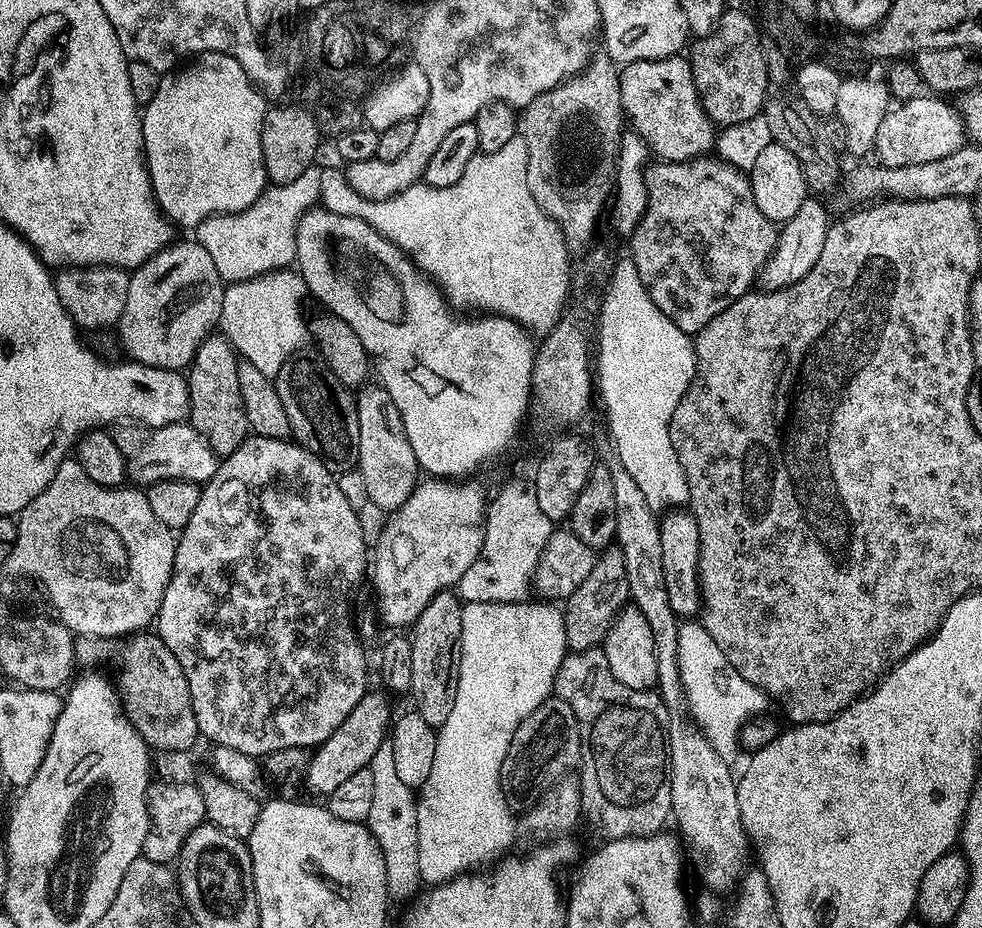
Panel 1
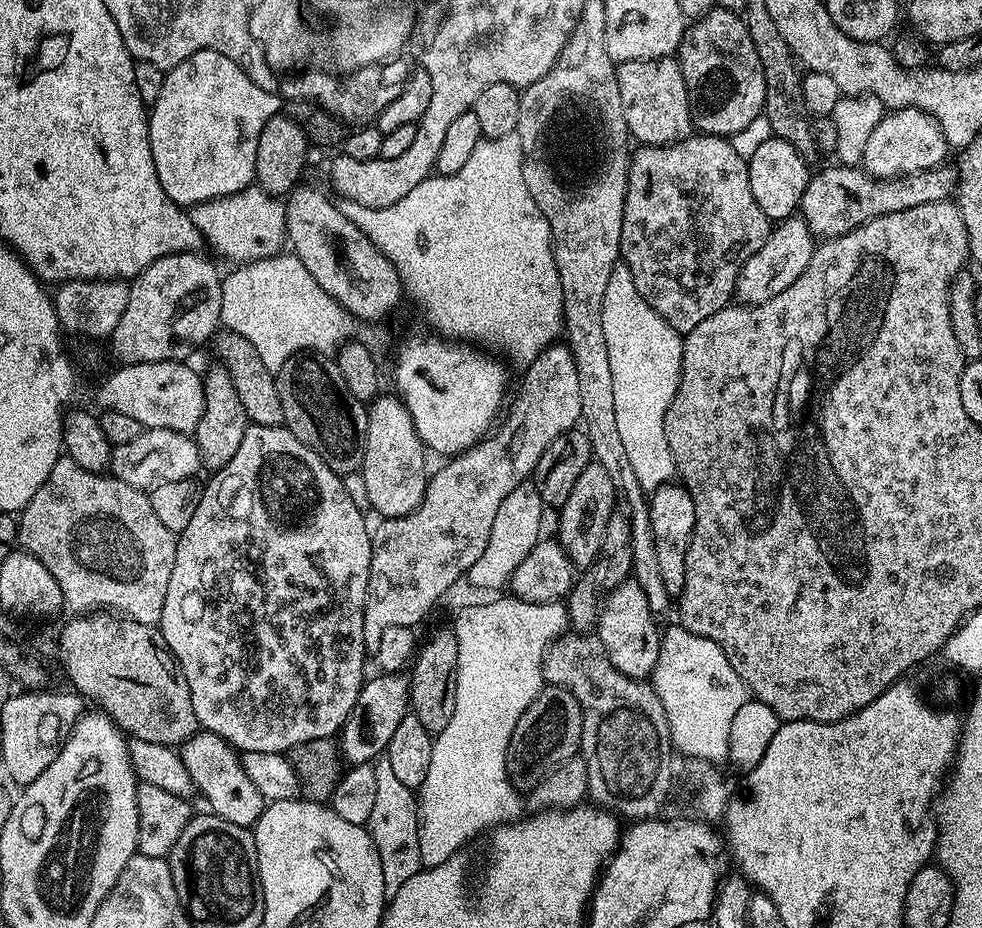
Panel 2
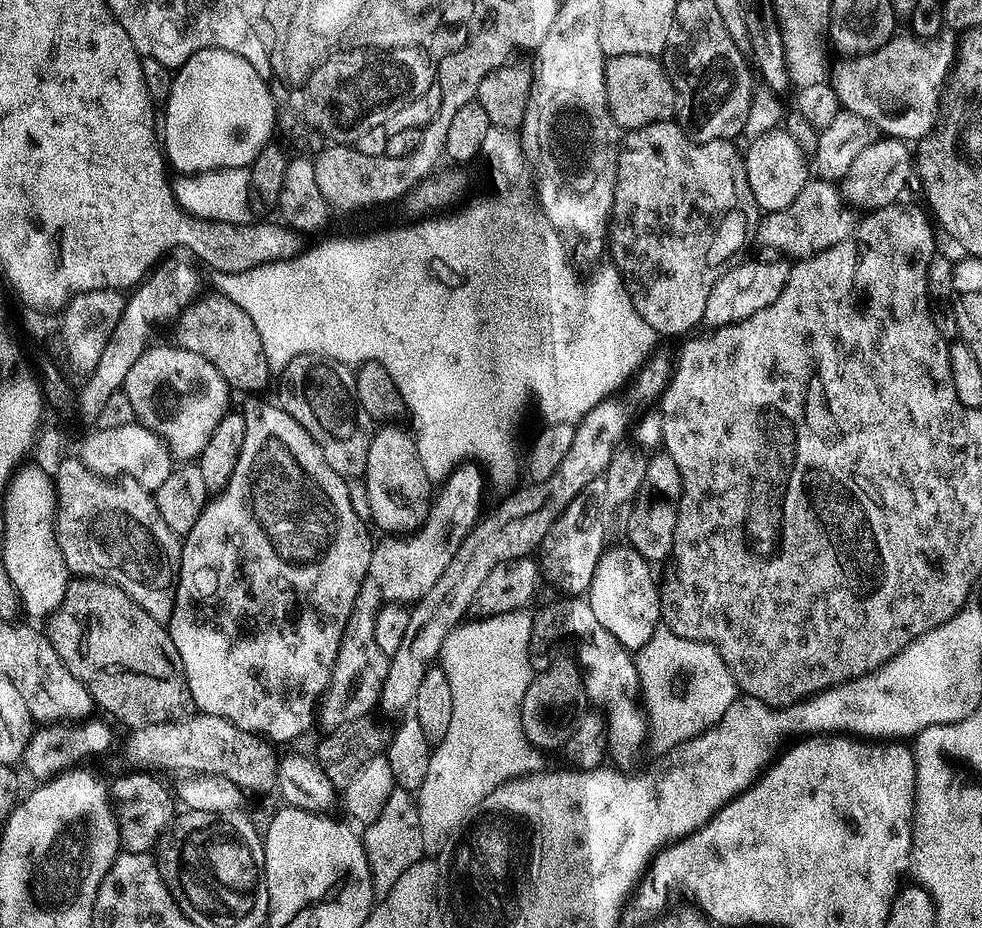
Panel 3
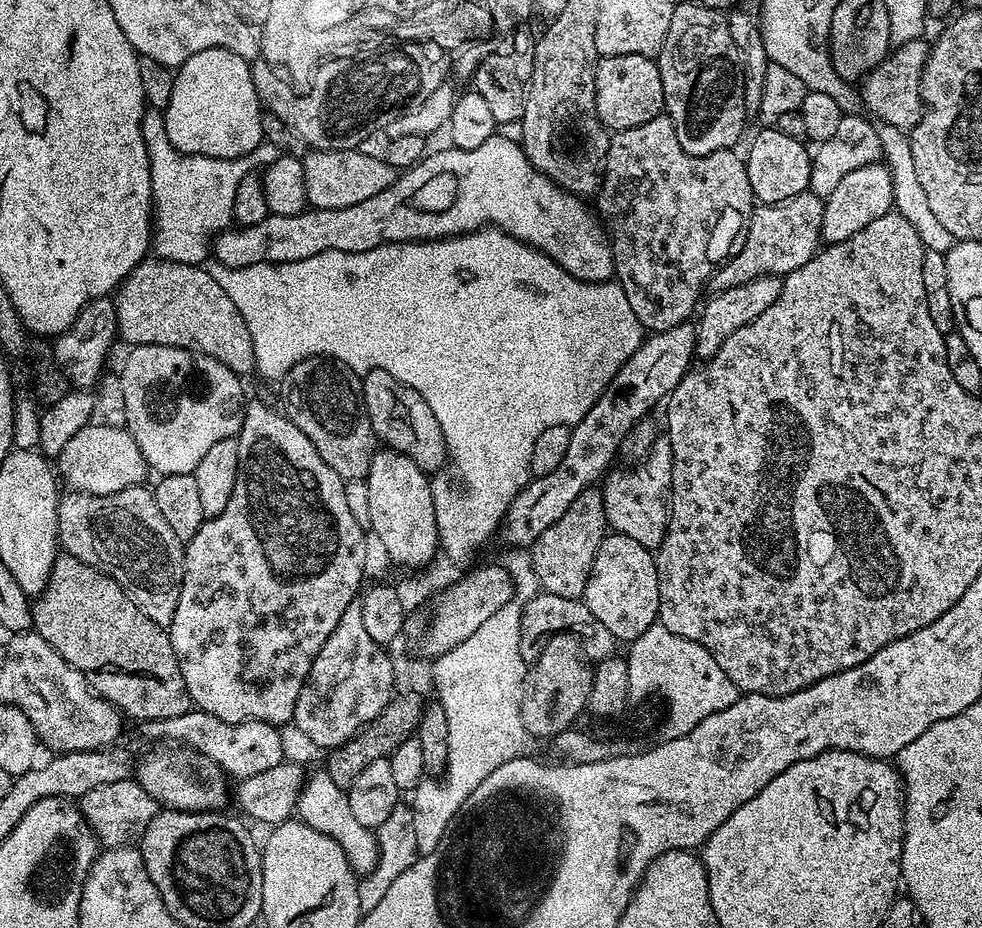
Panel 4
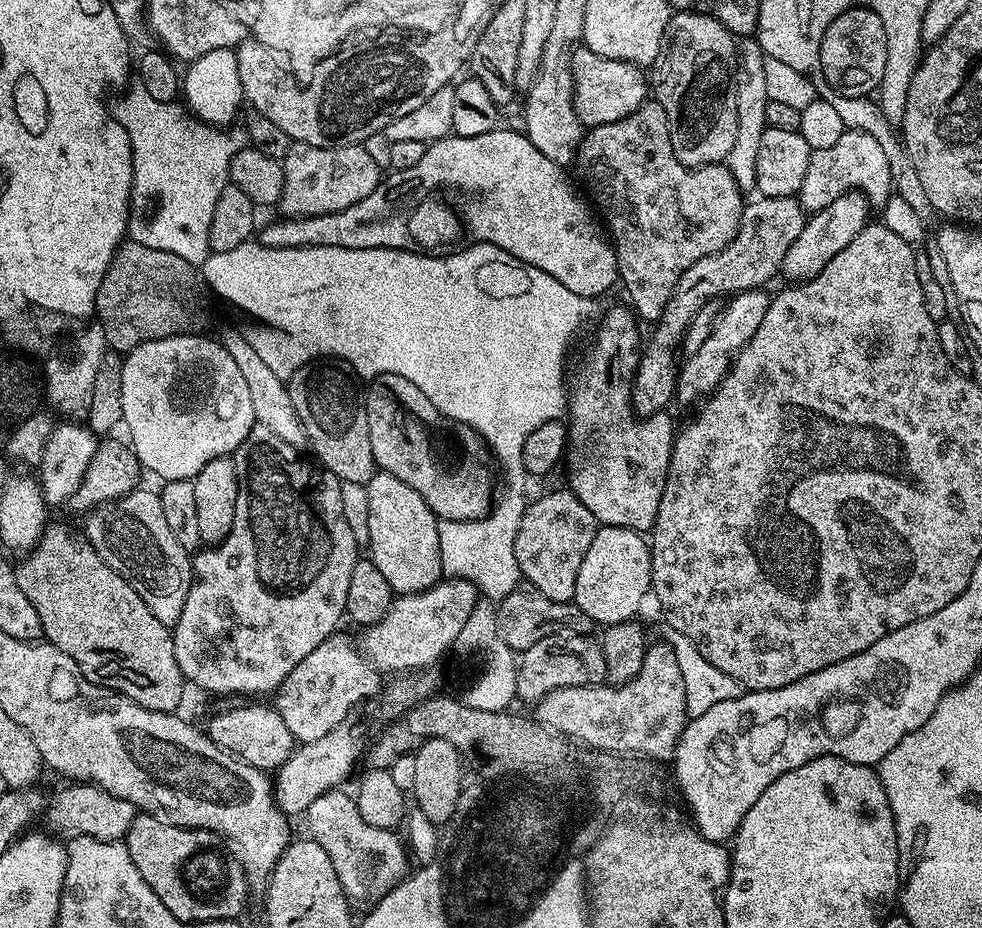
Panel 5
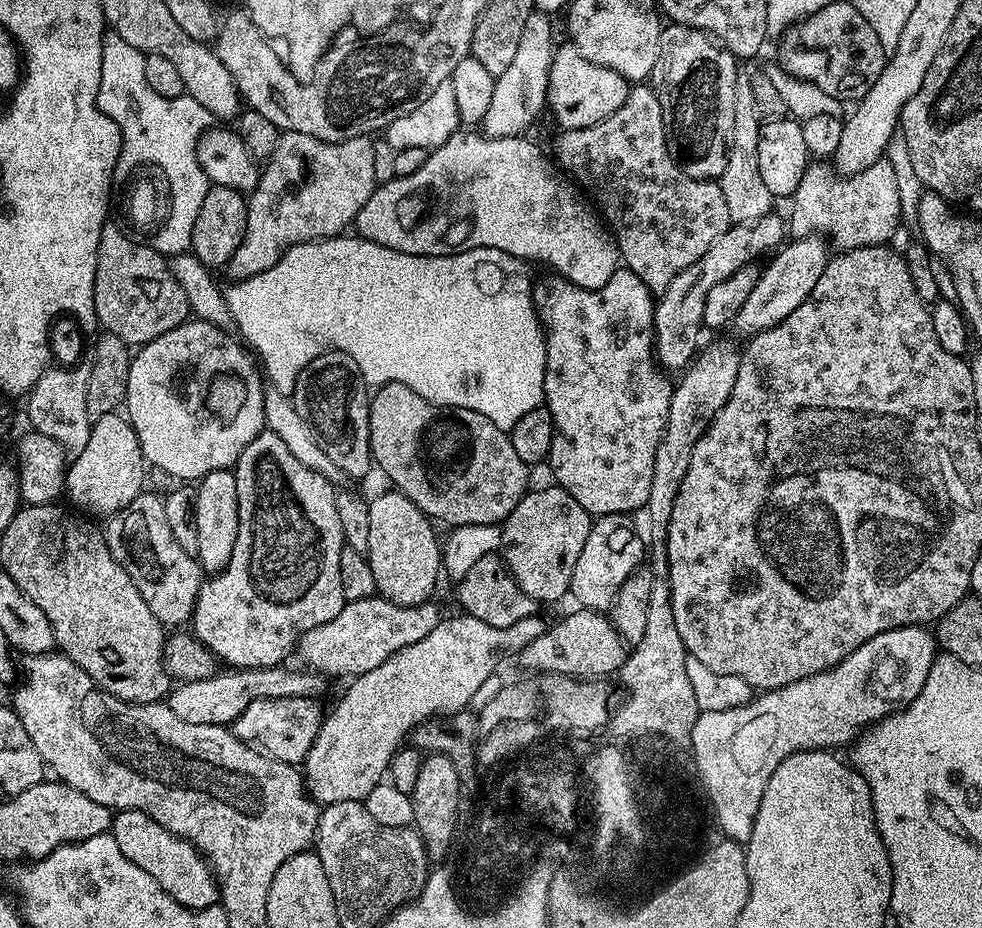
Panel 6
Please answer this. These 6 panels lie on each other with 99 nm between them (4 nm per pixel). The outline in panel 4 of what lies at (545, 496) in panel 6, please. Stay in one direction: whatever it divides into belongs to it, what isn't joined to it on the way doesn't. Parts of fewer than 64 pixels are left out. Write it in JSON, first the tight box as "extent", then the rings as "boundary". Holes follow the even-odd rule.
{"extent":[530,486,605,599],"boundary":[[[593,486],[582,490],[570,510],[566,510],[566,514],[562,514],[562,518],[558,518],[554,526],[543,531],[542,536],[533,542],[530,555],[536,575],[535,583],[540,584],[543,591],[558,594],[558,598],[581,599],[590,578],[596,551],[605,535],[604,497],[601,489]]]}

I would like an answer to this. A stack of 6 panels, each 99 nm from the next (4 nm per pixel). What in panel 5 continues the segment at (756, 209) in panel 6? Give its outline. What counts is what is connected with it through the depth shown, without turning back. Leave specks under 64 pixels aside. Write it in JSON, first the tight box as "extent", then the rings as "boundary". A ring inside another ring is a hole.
{"extent":[726,38,769,194],"boundary":[[[744,38],[736,46],[736,73],[734,74],[734,102],[738,109],[738,134],[734,138],[734,147],[726,161],[734,182],[738,182],[740,191],[748,194],[755,189],[758,178],[758,145],[762,134],[768,127],[766,106],[769,99],[766,94],[766,66],[764,51],[754,38]]]}

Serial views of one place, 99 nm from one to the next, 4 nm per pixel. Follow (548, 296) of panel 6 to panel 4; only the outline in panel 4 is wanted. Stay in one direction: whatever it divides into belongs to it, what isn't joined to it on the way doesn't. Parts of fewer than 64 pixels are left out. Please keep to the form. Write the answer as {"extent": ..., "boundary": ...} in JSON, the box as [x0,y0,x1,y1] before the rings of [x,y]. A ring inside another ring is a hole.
{"extent":[603,435,674,550],"boundary":[[[657,435],[654,446],[629,468],[632,468],[629,472],[612,470],[603,477],[604,518],[613,533],[634,538],[638,546],[655,550],[664,541],[668,529],[668,506],[672,499],[674,450],[670,450],[667,435]]]}

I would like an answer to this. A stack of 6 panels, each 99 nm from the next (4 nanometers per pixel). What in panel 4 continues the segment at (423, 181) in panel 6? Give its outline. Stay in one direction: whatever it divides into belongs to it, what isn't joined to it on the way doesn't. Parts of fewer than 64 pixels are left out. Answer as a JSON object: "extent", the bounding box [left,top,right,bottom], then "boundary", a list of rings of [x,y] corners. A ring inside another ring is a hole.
{"extent":[214,134,616,284],"boundary":[[[497,134],[486,138],[486,142],[482,142],[482,146],[474,146],[474,150],[462,150],[461,148],[445,146],[441,152],[436,152],[436,150],[429,151],[428,155],[424,159],[419,160],[414,167],[403,169],[397,175],[396,181],[390,186],[386,186],[386,190],[381,190],[379,194],[374,194],[374,198],[366,198],[366,202],[357,202],[355,206],[346,206],[342,210],[322,210],[321,208],[309,207],[303,212],[290,214],[289,216],[273,216],[269,214],[266,218],[262,218],[262,222],[254,222],[254,226],[229,226],[219,236],[215,237],[214,256],[220,259],[217,261],[225,268],[241,268],[242,266],[254,266],[255,264],[285,264],[286,262],[302,262],[302,258],[314,258],[314,254],[322,254],[330,250],[365,252],[366,250],[374,250],[383,244],[406,244],[421,240],[443,240],[449,236],[463,236],[466,232],[477,232],[480,228],[491,226],[499,228],[501,232],[506,233],[508,236],[513,236],[515,240],[520,240],[524,244],[531,246],[531,248],[537,248],[539,252],[544,252],[554,262],[558,262],[558,266],[562,266],[562,270],[566,270],[574,278],[585,280],[588,284],[603,284],[611,281],[616,275],[616,267],[612,257],[612,242],[608,239],[603,223],[594,215],[593,209],[589,205],[588,209],[580,200],[583,199],[579,195],[568,192],[564,188],[559,188],[550,177],[538,171],[528,161],[528,155],[524,153],[523,147],[517,141],[515,144],[510,137]]]}

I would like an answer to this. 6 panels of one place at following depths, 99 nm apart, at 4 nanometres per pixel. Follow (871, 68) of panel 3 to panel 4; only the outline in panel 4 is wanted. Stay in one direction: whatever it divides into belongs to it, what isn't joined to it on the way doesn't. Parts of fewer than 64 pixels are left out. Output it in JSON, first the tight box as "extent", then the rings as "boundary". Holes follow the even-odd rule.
{"extent":[858,38,930,130],"boundary":[[[921,38],[893,47],[888,57],[864,77],[858,91],[869,117],[875,118],[881,124],[903,130],[910,130],[919,122],[920,113],[924,111],[924,103],[920,97],[920,79],[930,47],[929,41],[926,41],[927,39]]]}

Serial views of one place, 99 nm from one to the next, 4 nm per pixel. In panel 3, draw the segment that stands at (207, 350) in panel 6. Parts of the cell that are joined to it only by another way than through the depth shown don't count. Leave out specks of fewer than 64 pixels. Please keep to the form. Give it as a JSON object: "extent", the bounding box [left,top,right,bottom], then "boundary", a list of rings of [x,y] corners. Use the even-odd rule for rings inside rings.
{"extent":[123,346,230,462],"boundary":[[[173,346],[173,348],[149,347],[148,351],[130,366],[130,374],[126,374],[123,391],[126,398],[130,398],[130,406],[134,406],[134,414],[137,421],[146,425],[151,432],[156,432],[168,445],[173,457],[180,462],[188,462],[199,457],[200,451],[210,442],[210,434],[214,432],[214,426],[229,409],[228,395],[230,389],[228,383],[202,358],[202,354],[194,354],[190,350]]]}

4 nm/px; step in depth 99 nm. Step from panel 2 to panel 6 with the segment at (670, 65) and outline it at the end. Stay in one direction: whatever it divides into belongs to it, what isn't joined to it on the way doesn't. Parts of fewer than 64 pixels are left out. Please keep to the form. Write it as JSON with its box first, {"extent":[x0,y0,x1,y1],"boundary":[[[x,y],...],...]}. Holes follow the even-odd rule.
{"extent":[546,42,629,129],"boundary":[[[564,42],[552,53],[546,108],[549,113],[552,111],[561,129],[594,126],[602,122],[602,118],[610,118],[610,114],[626,102],[629,87],[629,80],[622,78],[622,74],[582,58],[572,43]]]}

